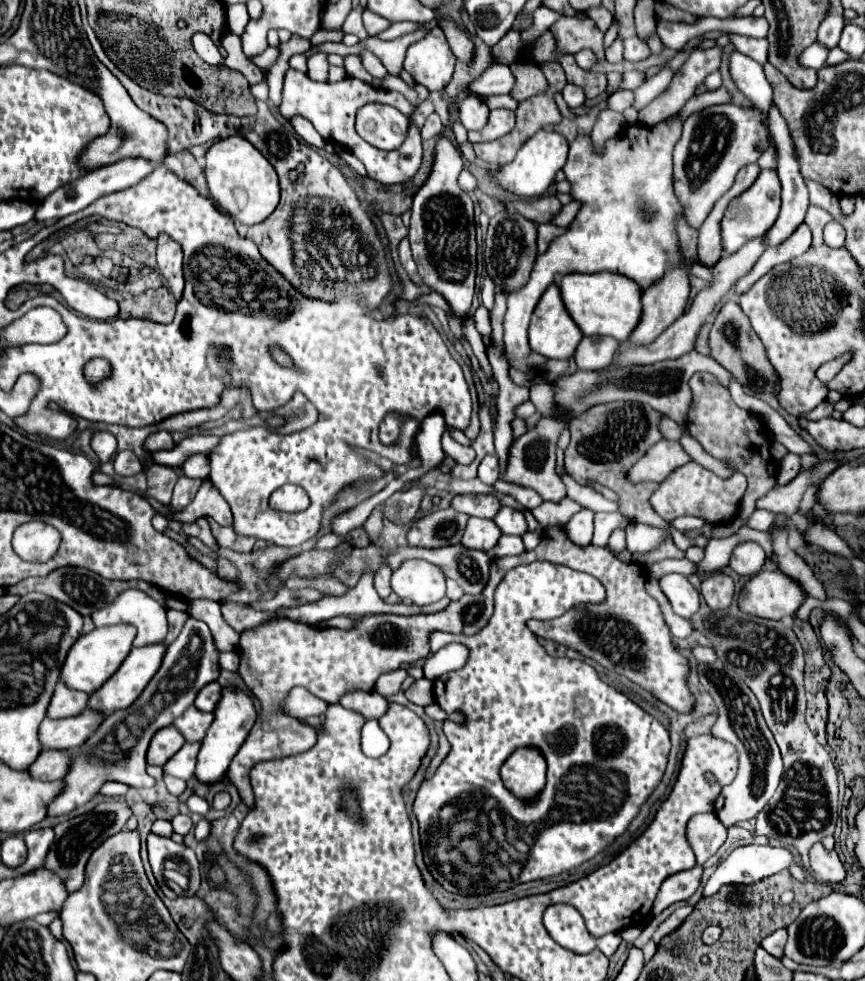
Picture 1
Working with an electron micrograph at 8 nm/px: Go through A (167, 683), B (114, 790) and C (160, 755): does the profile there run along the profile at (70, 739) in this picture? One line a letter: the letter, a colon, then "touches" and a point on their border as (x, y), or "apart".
A: touches (90, 734)
B: apart
C: apart

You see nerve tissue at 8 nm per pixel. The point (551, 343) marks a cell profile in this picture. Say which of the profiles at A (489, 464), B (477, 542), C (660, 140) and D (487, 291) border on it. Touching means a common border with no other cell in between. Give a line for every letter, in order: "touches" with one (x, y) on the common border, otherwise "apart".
A: apart
B: apart
C: touches (531, 315)
D: apart

